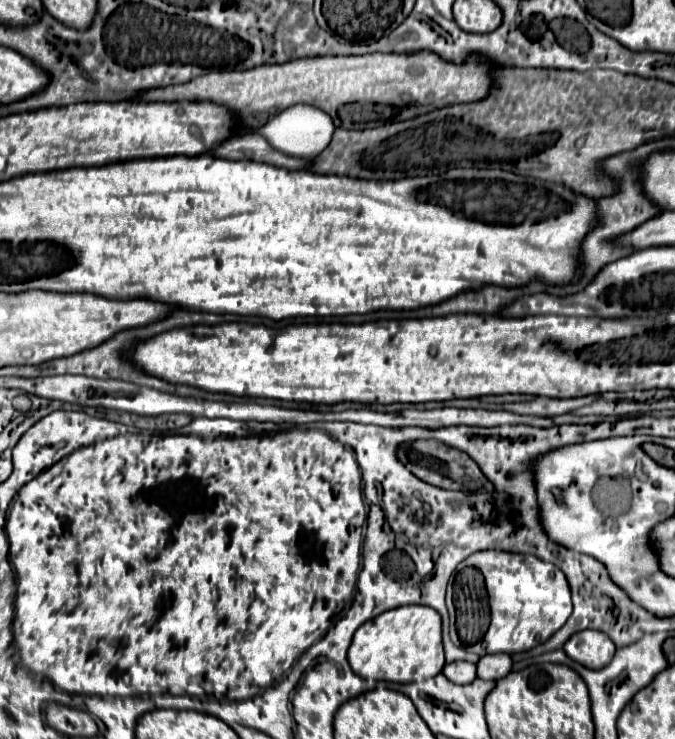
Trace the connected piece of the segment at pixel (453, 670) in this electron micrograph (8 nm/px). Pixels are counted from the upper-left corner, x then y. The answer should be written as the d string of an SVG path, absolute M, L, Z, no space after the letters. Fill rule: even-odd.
M463 660L445 664L443 674L445 674L451 682L455 682L455 684L469 684L471 680L477 678L477 674L475 674L475 664L463 662Z

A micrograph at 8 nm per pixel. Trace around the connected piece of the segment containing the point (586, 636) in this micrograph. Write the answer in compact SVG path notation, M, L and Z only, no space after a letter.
M583 630L573 634L563 650L567 656L591 670L599 670L607 666L615 654L615 644L599 630Z

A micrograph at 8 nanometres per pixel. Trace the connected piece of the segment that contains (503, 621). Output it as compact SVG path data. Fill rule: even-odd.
M485 550L475 552L459 564L459 570L475 568L483 576L483 588L489 604L489 624L481 628L481 610L471 608L461 630L461 644L467 652L485 654L515 654L547 642L571 616L571 590L565 574L553 564L531 554Z

